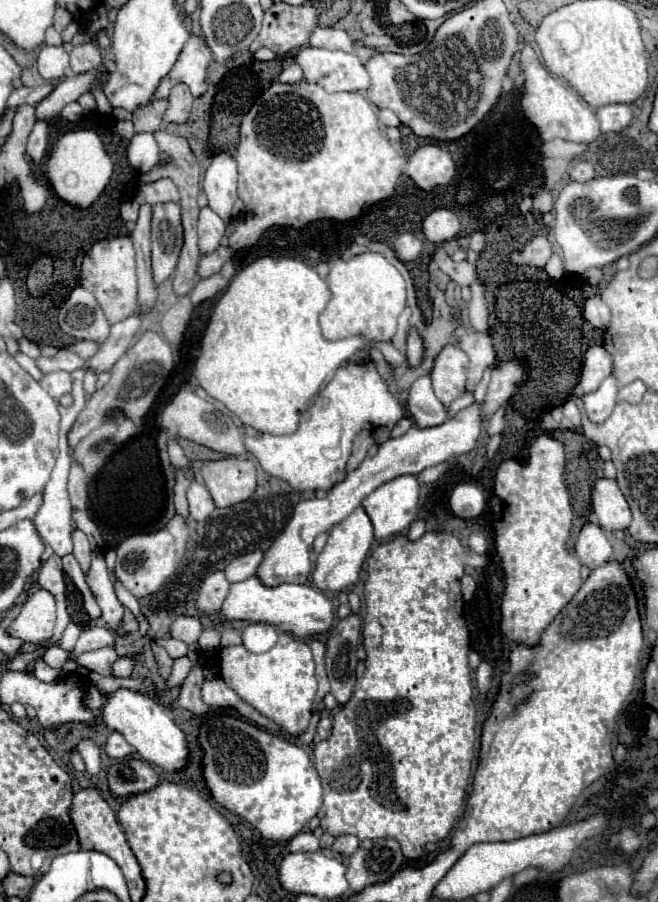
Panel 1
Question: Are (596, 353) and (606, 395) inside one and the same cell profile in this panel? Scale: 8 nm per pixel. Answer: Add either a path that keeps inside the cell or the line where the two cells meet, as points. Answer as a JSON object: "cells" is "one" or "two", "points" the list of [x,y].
{"cells":"two","points":[[582,394],[596,391],[600,383],[608,375],[613,374]]}

